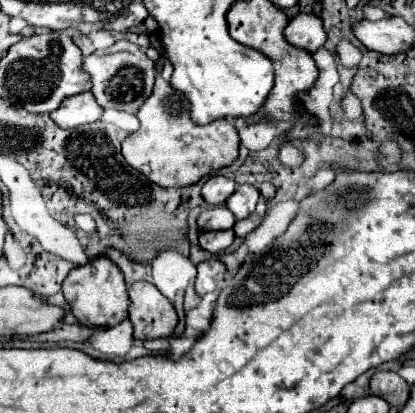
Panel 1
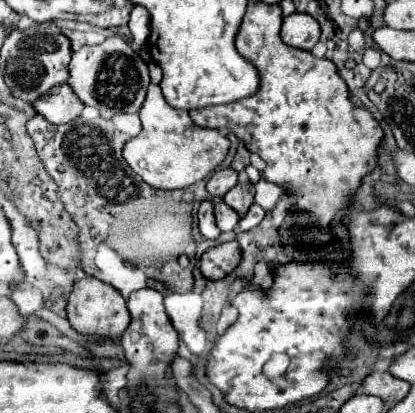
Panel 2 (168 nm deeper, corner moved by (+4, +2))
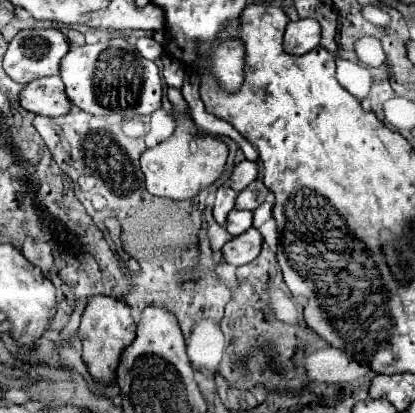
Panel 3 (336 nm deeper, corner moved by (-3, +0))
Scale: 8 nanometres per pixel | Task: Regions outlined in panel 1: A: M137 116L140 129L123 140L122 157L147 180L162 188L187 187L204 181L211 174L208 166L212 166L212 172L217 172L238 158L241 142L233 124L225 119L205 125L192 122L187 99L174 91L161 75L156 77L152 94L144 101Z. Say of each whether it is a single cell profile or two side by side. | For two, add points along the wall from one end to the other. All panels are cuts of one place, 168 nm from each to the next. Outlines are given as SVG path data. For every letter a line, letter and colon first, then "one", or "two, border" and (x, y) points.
A: one

